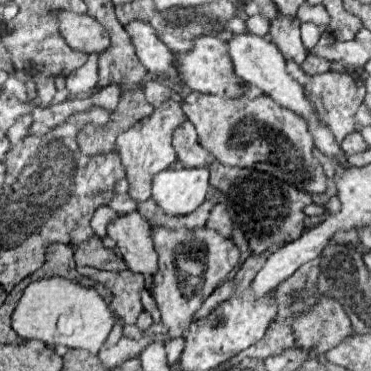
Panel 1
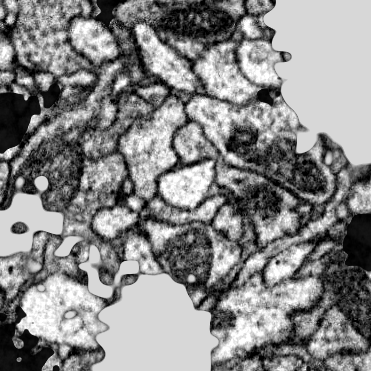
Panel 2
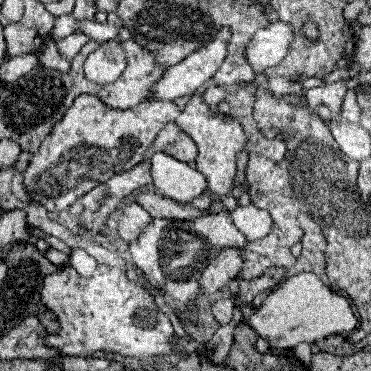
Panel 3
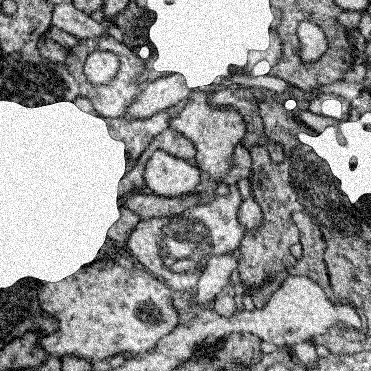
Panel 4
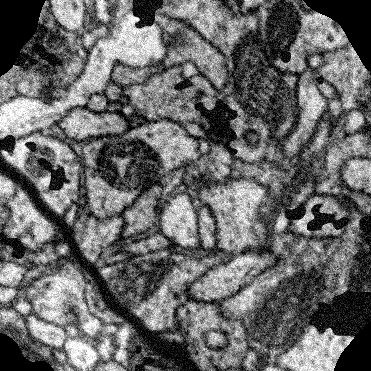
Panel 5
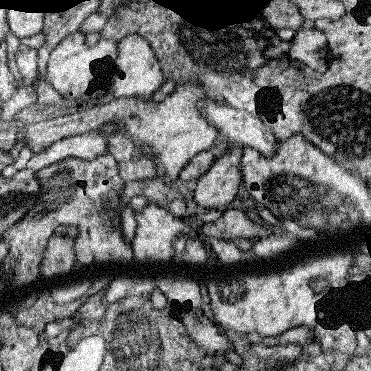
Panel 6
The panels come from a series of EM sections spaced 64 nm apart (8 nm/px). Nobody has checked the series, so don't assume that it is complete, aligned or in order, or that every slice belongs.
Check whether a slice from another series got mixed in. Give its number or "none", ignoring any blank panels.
none

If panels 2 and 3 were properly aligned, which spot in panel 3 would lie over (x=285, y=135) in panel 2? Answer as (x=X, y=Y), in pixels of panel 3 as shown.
(x=85, y=135)

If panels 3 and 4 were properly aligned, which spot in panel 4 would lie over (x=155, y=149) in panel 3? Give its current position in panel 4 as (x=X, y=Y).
(x=152, y=155)

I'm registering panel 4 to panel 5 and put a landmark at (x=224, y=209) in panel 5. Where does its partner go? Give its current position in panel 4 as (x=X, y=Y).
(x=202, y=135)

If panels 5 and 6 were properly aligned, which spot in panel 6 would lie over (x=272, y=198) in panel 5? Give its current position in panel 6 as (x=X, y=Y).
(x=134, y=121)

